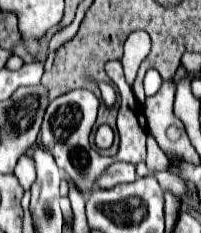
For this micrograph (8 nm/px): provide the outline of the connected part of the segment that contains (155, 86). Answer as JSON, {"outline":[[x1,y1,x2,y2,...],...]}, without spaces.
{"outline":[[148,69,148,73,144,77,143,85,145,95,150,97,155,95,160,87,162,87,162,79,160,79,160,75,154,69]]}

